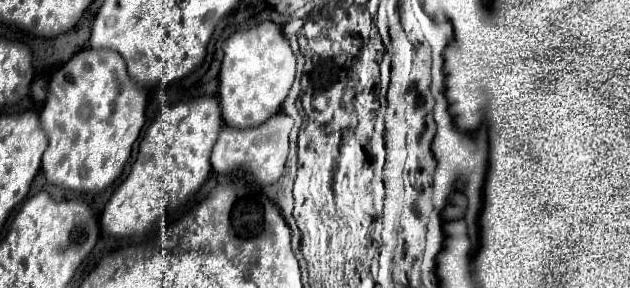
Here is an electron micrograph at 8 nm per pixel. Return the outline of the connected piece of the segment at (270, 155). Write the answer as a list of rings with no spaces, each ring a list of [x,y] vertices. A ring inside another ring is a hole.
[[[283,112],[271,116],[261,126],[247,128],[247,130],[225,126],[221,130],[221,134],[219,134],[217,142],[215,142],[213,154],[211,154],[213,170],[217,174],[231,174],[237,168],[245,168],[253,176],[253,180],[257,184],[261,184],[261,186],[275,184],[281,178],[283,168],[285,168],[291,128],[293,128],[293,120],[287,114],[283,114]]]

